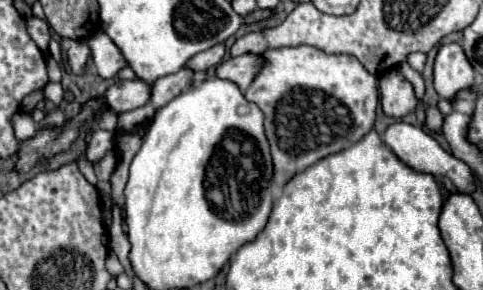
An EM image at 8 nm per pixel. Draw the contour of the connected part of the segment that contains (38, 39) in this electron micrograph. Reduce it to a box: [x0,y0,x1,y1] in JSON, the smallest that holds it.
[27,17,51,51]

